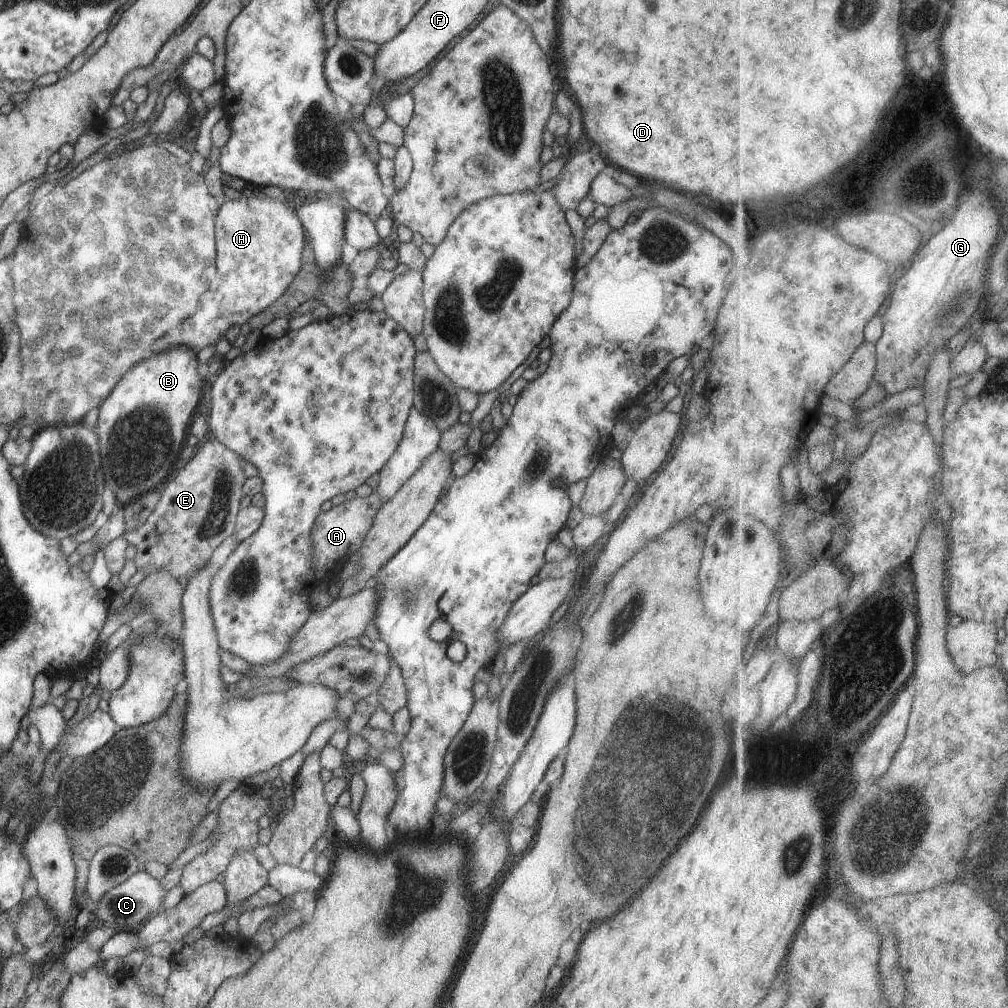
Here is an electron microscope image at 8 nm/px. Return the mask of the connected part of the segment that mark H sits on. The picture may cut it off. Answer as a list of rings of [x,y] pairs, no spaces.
[[[258,196],[224,201],[217,211],[215,236],[216,278],[202,294],[197,311],[154,342],[152,352],[180,345],[199,352],[205,346],[216,345],[230,326],[242,326],[286,292],[302,266],[307,242],[304,225],[290,206]]]

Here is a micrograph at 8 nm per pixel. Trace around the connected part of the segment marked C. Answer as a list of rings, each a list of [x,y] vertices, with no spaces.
[[[136,871],[128,880],[114,886],[97,900],[96,918],[108,926],[119,928],[135,928],[146,920],[152,912],[158,910],[164,902],[164,896],[168,893],[163,889],[160,881],[149,875],[146,871]]]

